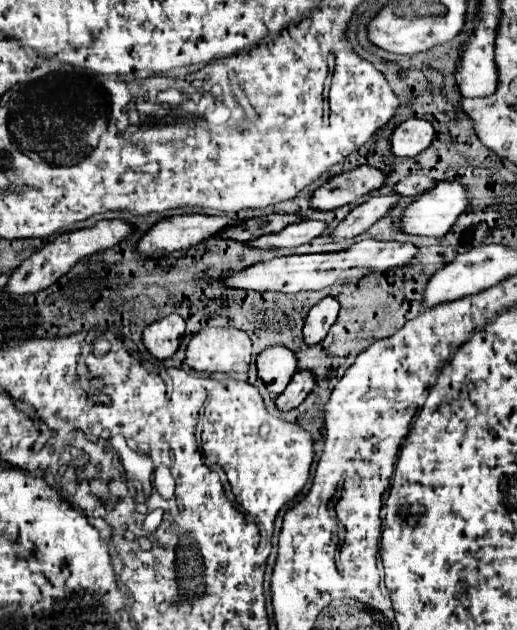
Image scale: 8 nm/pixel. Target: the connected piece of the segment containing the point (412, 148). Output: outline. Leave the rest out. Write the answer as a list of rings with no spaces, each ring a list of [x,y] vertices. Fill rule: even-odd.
[[[410,118],[398,124],[390,136],[390,150],[398,158],[410,158],[424,152],[434,138],[434,128],[428,120]]]

